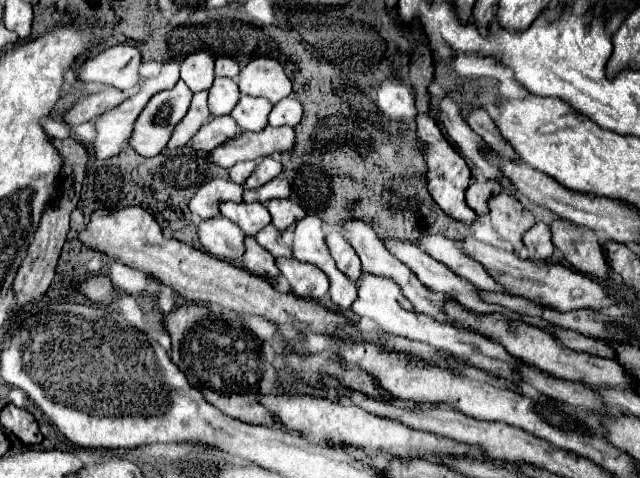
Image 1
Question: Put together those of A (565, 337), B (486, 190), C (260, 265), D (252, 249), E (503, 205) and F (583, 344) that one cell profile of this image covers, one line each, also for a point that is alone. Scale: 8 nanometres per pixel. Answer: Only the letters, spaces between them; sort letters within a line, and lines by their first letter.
A F
B
C D
E

